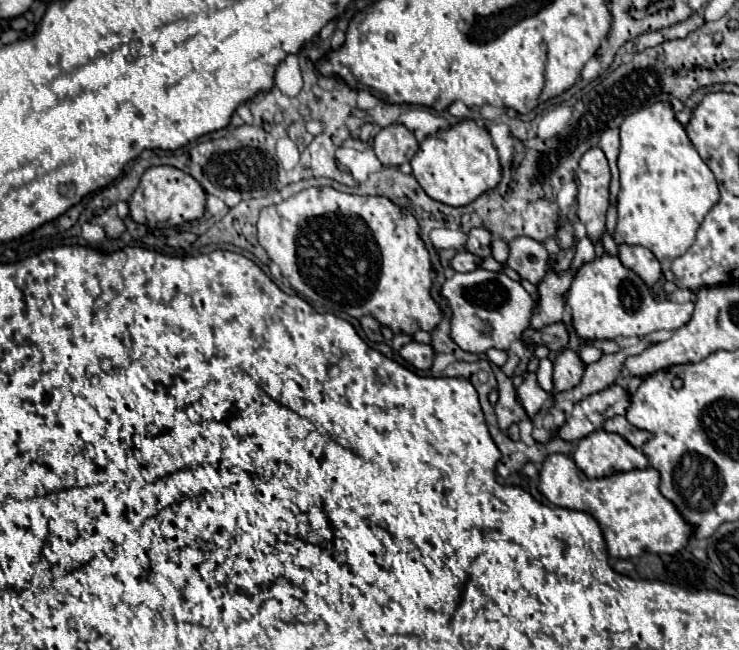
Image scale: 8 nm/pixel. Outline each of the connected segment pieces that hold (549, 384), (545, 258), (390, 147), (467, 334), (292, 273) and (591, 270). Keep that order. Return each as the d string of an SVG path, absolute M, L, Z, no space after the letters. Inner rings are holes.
M541 359L537 369L537 381L541 389L545 389L547 393L553 391L553 361L551 359Z
M517 237L509 243L509 249L511 251L507 265L515 269L523 279L531 281L533 285L539 285L549 271L549 253L545 251L543 243L529 237Z
M389 125L379 129L373 139L373 151L377 159L387 167L399 167L417 153L419 143L415 135L403 125Z
M481 267L469 273L455 273L445 281L441 293L453 311L451 339L463 351L477 355L491 347L507 351L509 345L521 339L523 331L531 325L535 303L531 295L521 287L521 283L509 279L505 273L493 273Z
M309 187L297 195L261 209L259 245L267 251L273 263L279 265L283 277L305 299L321 303L327 311L343 311L351 317L373 315L393 333L413 335L415 331L433 331L443 313L431 297L431 257L419 237L417 219L381 195L349 195L333 187Z
M597 257L593 263L585 263L577 277L573 279L569 291L565 293L567 305L573 311L575 331L589 341L613 339L617 335L625 337L643 337L659 329L679 329L693 315L693 303L673 303L673 301L655 301L653 291L617 257Z

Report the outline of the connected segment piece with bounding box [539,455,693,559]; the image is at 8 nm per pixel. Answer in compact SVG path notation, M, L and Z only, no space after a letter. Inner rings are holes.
M549 455L539 471L539 491L557 507L589 513L599 523L611 559L631 559L645 551L673 555L687 547L693 525L659 491L659 471L653 467L615 473L603 479L585 477L567 455Z

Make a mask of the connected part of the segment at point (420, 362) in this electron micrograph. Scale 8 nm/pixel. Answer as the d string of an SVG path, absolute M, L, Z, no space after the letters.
M411 341L409 345L405 345L399 355L409 363L413 365L415 369L421 369L421 371L429 371L431 365L433 365L433 359L435 359L435 353L433 353L433 347L431 345L423 345L423 343L417 343L417 341Z

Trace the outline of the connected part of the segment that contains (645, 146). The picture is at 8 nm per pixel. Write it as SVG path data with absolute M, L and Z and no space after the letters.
M669 101L655 103L647 109L627 115L619 127L621 131L621 151L619 151L619 175L621 189L617 195L617 245L641 245L649 249L661 263L683 255L699 229L707 211L717 203L719 189L711 169L699 157L695 145L687 137L685 127L675 119L675 111Z

